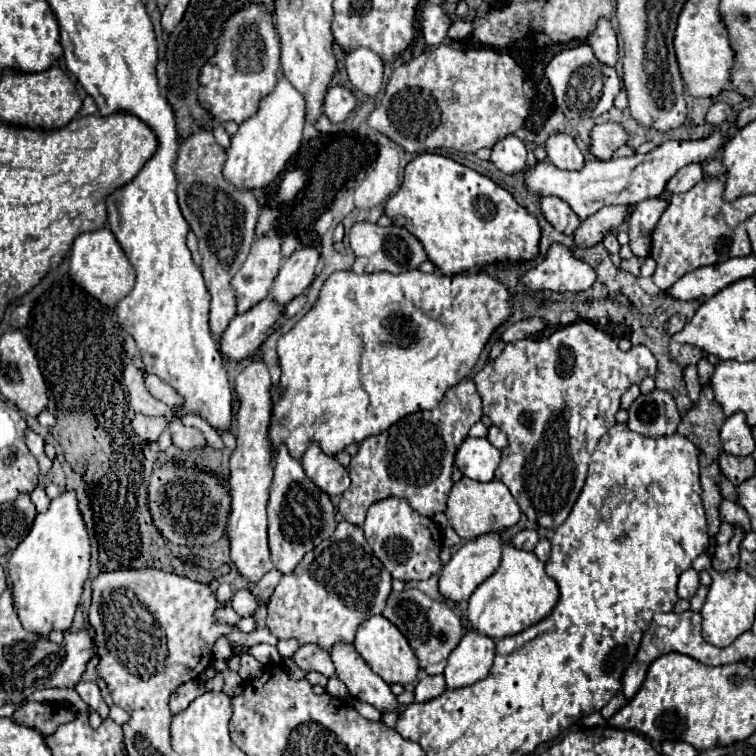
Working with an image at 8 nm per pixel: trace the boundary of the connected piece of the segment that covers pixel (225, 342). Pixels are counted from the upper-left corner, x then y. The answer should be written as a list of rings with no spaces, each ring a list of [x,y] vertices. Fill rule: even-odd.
[[[272,299],[260,301],[248,313],[236,315],[220,339],[220,353],[230,361],[242,361],[254,355],[274,331],[274,323],[282,317],[284,307]]]

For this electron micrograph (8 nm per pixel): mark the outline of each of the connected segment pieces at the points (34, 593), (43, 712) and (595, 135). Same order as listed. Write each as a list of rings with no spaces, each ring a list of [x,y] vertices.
[[[72,491],[58,495],[46,513],[40,513],[28,537],[12,551],[8,575],[12,581],[12,601],[22,627],[48,639],[50,631],[68,631],[80,605],[82,585],[88,579],[90,541]]]
[[[26,701],[12,713],[10,719],[18,725],[26,725],[40,731],[42,735],[48,735],[48,733],[54,733],[56,725],[62,725],[64,721],[72,721],[72,717],[74,713],[68,707]]]
[[[604,123],[604,125],[596,125],[592,129],[590,139],[592,139],[590,141],[590,153],[596,155],[596,159],[608,161],[620,145],[626,145],[628,135],[624,133],[624,129],[620,129],[620,125]]]

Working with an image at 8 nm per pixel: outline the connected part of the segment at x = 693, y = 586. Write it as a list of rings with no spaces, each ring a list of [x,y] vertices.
[[[686,569],[682,575],[680,575],[680,581],[678,581],[678,597],[682,599],[692,599],[696,589],[698,589],[700,581],[698,581],[698,571],[696,569]]]

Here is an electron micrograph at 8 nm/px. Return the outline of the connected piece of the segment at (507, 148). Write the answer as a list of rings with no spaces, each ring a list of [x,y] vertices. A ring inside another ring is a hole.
[[[508,135],[492,147],[490,161],[506,175],[516,175],[526,169],[526,147],[522,139]]]

